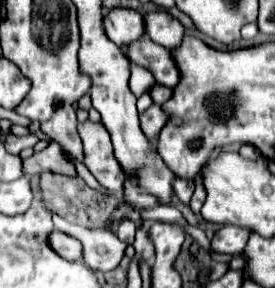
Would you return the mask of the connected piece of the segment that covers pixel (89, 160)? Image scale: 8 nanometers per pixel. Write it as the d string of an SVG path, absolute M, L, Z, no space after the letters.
M79 122L77 132L83 142L83 164L95 176L95 180L111 190L113 194L121 194L121 186L125 180L125 172L113 156L113 146L107 128L101 122Z

